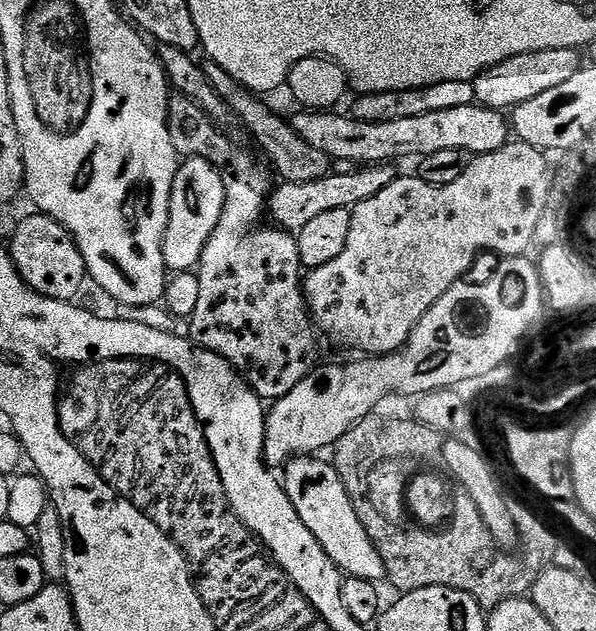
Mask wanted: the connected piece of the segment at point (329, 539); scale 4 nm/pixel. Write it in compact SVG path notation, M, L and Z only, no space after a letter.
M294 457L284 464L285 492L287 497L291 497L291 505L295 505L295 513L299 513L299 521L311 529L315 541L323 545L327 557L331 557L331 561L348 578L366 579L372 583L384 580L383 557L363 529L339 473L328 458L321 458L325 457Z

